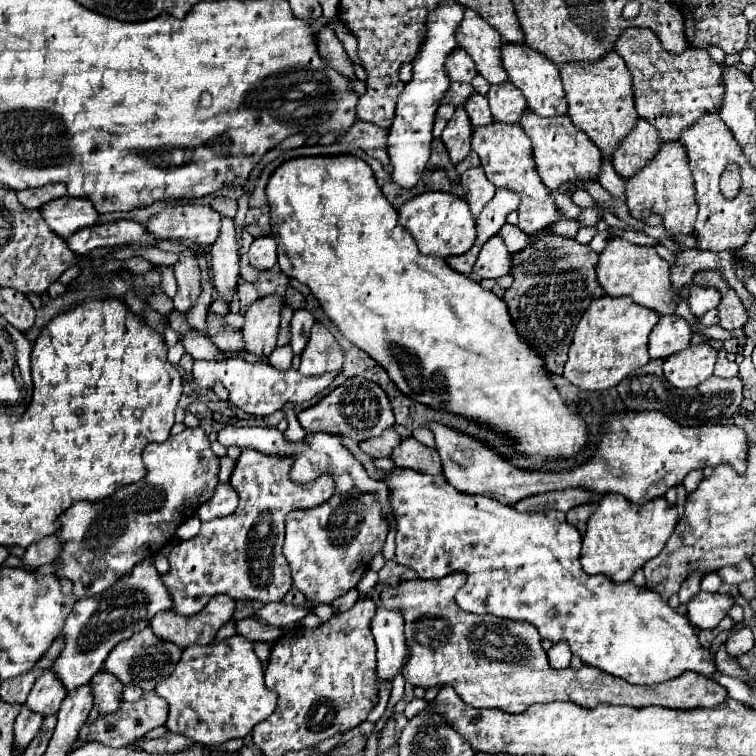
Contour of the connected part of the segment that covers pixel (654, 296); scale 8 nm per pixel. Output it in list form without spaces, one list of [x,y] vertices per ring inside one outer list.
[[[611,239],[607,249],[599,255],[599,265],[597,265],[599,283],[607,295],[631,297],[635,299],[635,303],[649,307],[659,315],[675,313],[675,307],[683,297],[683,289],[677,293],[671,289],[669,273],[671,265],[665,259],[661,259],[653,247],[639,247],[625,239]]]

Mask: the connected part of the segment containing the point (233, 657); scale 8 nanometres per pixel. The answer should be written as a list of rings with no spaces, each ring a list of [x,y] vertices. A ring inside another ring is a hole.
[[[241,635],[205,647],[187,647],[175,671],[155,687],[155,693],[169,701],[167,729],[201,745],[245,737],[277,707],[277,693],[265,689],[263,665],[253,651],[253,643]]]

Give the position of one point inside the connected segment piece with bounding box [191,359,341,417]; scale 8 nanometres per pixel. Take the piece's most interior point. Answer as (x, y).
(259, 389)

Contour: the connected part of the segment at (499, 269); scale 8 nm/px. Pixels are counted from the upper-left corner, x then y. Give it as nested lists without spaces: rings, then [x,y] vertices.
[[[495,235],[495,237],[491,237],[491,241],[487,241],[483,245],[473,273],[481,279],[497,279],[497,277],[507,275],[509,269],[511,269],[509,251],[507,251],[503,239],[499,235]]]

